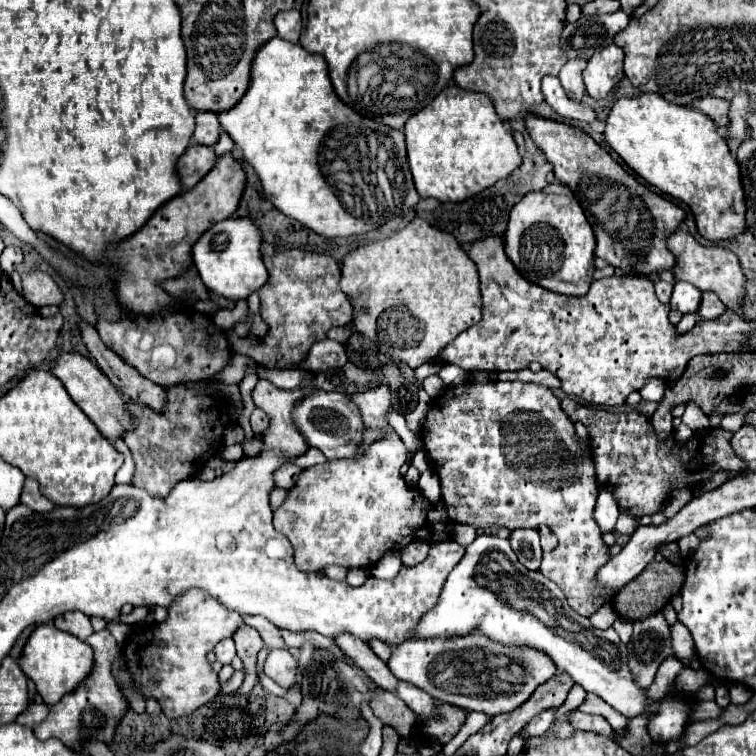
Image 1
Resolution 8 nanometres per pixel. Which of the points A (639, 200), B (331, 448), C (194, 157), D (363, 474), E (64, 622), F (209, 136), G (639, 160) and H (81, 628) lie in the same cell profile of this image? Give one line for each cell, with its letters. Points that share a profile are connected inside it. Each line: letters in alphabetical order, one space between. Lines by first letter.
A
B
C
D
E H
F
G

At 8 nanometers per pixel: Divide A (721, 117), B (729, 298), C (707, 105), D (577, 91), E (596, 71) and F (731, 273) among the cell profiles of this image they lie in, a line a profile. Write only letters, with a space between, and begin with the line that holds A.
A C
B F
D
E

